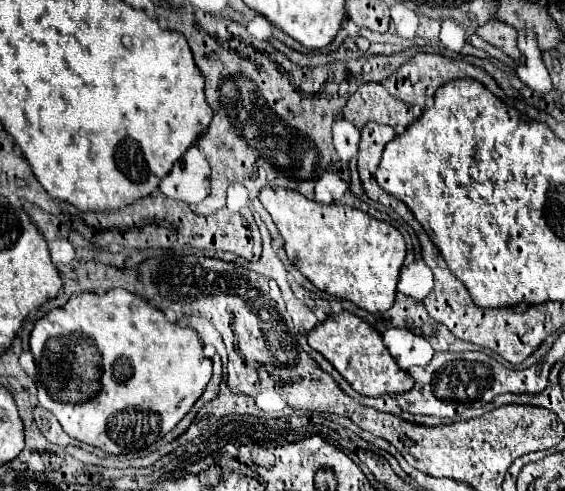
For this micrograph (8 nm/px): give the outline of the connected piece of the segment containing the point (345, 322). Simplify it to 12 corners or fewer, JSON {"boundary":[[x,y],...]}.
{"boundary":[[348,310],[308,332],[358,394],[406,392],[412,376]]}

